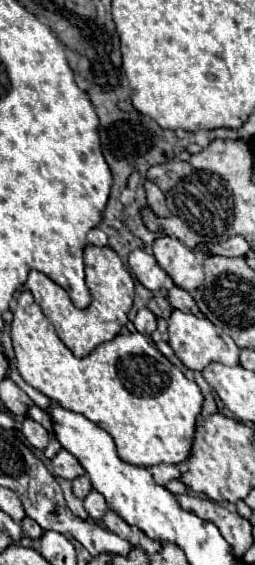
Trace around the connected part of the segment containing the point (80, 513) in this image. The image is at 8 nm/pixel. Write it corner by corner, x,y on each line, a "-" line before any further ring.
64,494
64,498
67,503
67,506
75,516
83,520
87,520
88,513
85,511
83,500
75,497
74,494
71,494
71,495

